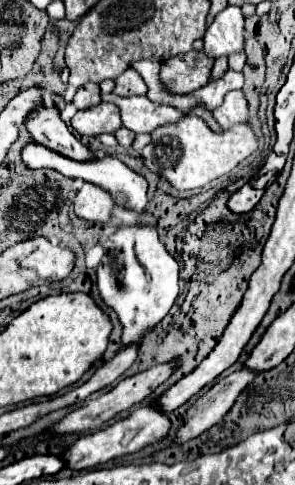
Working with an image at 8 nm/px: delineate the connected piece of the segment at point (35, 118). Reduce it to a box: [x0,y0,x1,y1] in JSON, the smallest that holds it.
[25,107,95,161]

